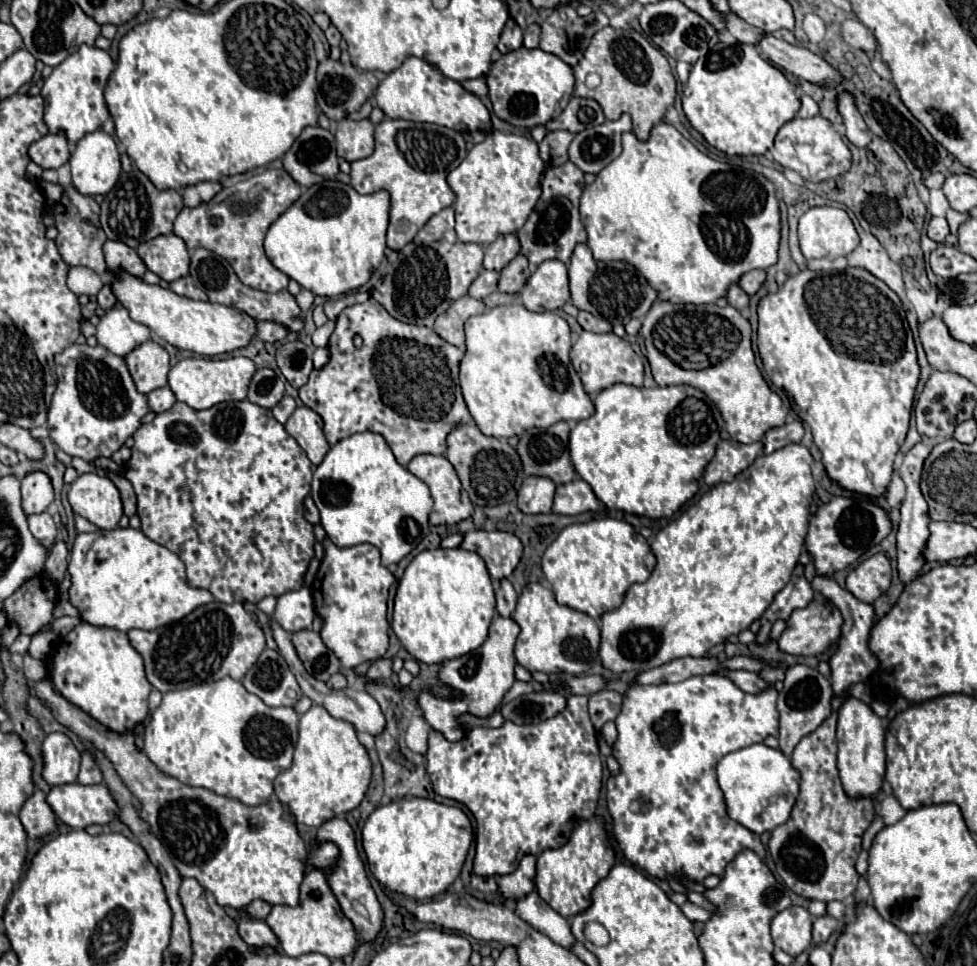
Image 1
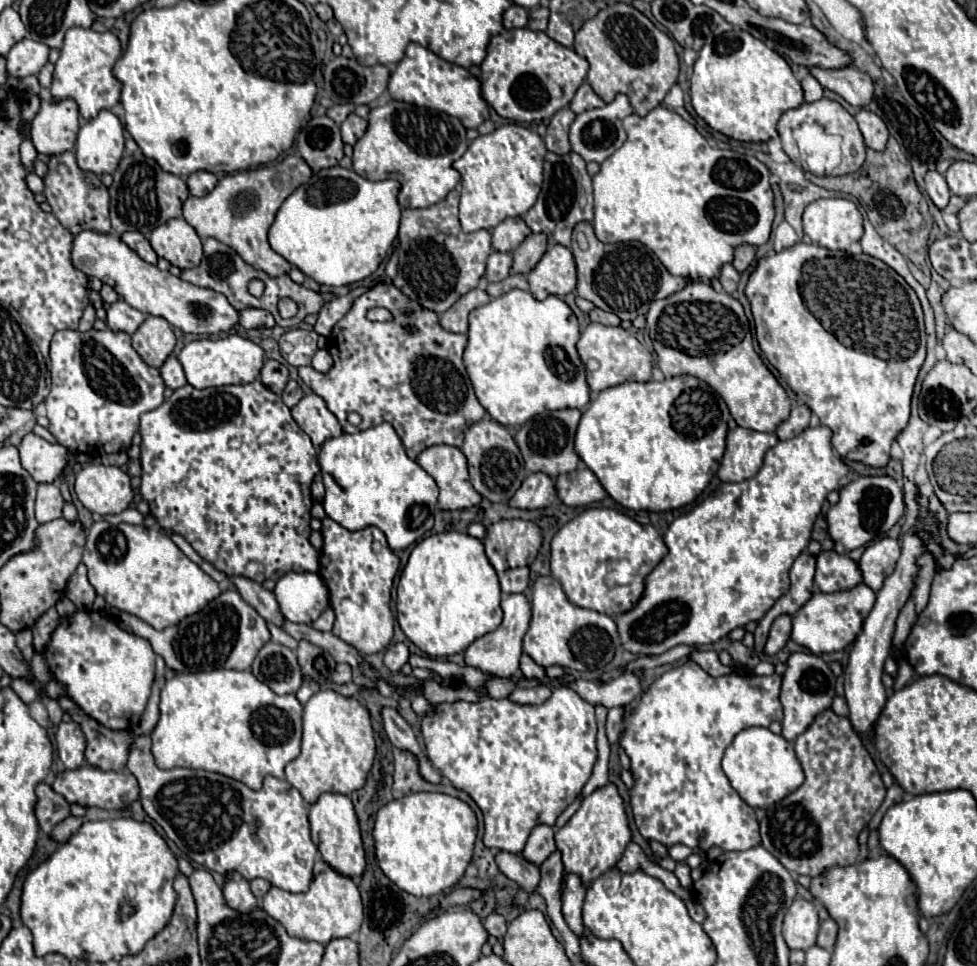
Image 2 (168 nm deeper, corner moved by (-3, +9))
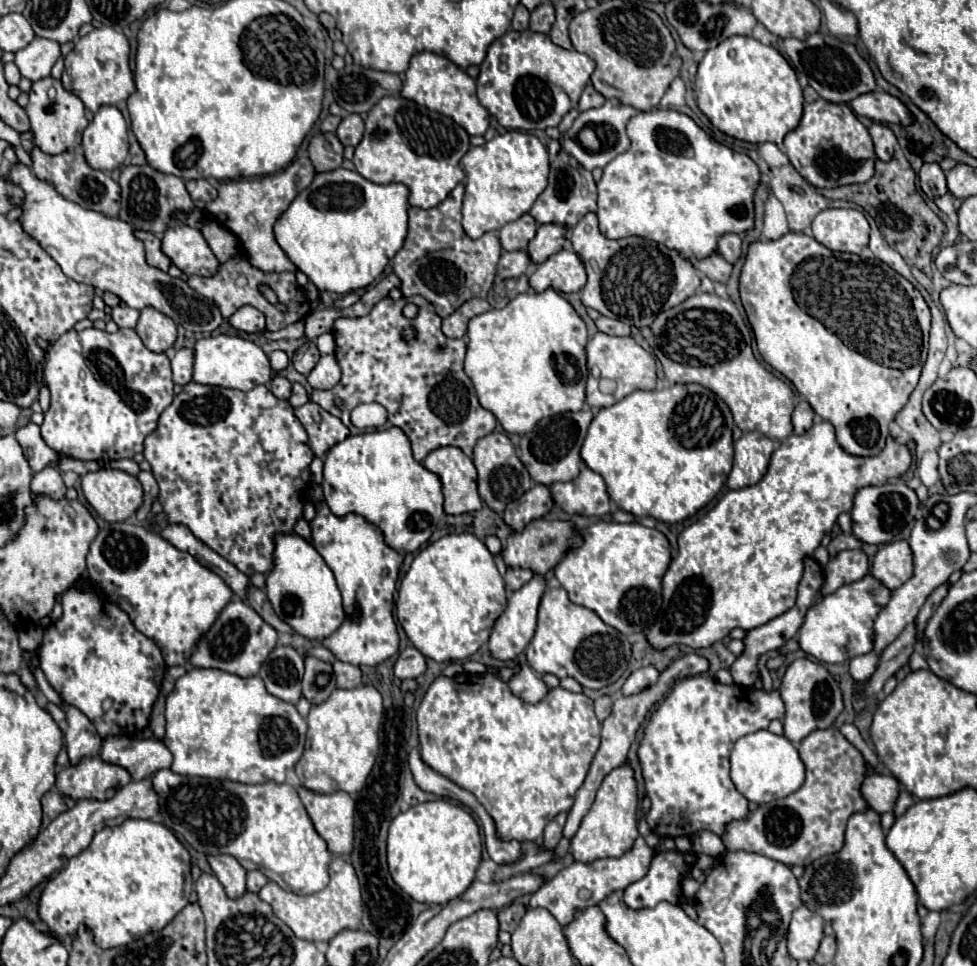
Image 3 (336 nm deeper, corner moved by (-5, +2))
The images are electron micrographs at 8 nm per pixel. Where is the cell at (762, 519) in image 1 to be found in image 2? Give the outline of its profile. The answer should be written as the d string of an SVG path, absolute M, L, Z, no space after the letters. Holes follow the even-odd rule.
M816 426L816 428L806 428L804 432L800 432L798 436L790 438L790 440L780 440L776 446L772 446L766 452L764 464L762 464L762 468L760 468L760 472L756 476L752 476L750 480L738 482L738 484L720 484L716 488L716 492L710 494L706 500L702 500L690 514L680 516L680 518L676 518L670 524L668 532L664 534L664 542L668 546L668 554L662 558L662 562L646 578L646 590L644 590L642 600L630 612L624 612L624 614L616 616L620 642L622 642L622 646L628 652L632 652L636 656L652 656L652 654L664 654L666 650L670 650L670 648L674 648L678 644L690 644L690 646L692 644L712 644L712 642L724 638L730 630L734 630L738 626L744 628L748 622L758 622L772 608L772 604L790 590L790 578L788 578L790 566L800 556L800 552L806 550L806 546L810 542L812 526L814 526L814 522L816 522L816 518L818 518L818 514L822 510L822 504L824 504L826 496L832 490L840 490L840 480L850 474L850 466L832 450L830 438L832 438L830 428Z

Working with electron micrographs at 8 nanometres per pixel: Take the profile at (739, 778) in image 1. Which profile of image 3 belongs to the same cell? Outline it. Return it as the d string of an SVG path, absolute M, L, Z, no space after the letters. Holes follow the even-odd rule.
M754 731L740 737L730 753L730 777L736 789L752 803L766 805L774 799L788 797L804 783L804 763L798 757L796 747L786 739L770 731Z

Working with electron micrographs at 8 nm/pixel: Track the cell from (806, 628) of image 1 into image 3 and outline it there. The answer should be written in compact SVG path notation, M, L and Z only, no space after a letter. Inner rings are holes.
M872 575L856 583L842 585L834 593L826 595L820 603L812 605L806 613L806 621L798 631L798 645L808 655L822 663L842 663L848 657L868 653L872 649L872 625L880 609L886 607L890 599L890 589L886 589Z

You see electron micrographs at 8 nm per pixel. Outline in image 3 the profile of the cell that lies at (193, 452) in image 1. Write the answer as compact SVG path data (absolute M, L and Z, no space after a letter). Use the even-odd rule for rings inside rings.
M190 381L174 397L170 407L164 409L164 413L158 419L156 431L146 437L146 441L144 441L144 459L150 463L152 473L154 473L156 481L158 481L158 487L160 487L158 501L162 503L162 509L164 509L164 515L166 515L168 523L188 527L204 545L214 549L220 557L224 557L228 563L232 563L238 571L242 571L248 577L254 575L254 573L268 575L274 569L274 547L276 547L274 539L280 533L292 533L296 521L302 517L302 509L304 509L302 493L304 493L306 485L310 483L310 463L314 459L314 453L312 453L310 443L308 443L308 435L306 435L304 427L300 425L300 421L296 419L294 409L290 407L288 401L276 399L266 385L256 385L252 391L234 391L234 389L208 387L208 385L200 385L200 383Z

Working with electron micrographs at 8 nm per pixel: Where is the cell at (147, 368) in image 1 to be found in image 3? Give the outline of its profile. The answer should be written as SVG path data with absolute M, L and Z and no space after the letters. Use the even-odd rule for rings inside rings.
M146 307L144 311L140 311L136 333L146 349L154 353L164 353L176 341L176 323L160 311Z

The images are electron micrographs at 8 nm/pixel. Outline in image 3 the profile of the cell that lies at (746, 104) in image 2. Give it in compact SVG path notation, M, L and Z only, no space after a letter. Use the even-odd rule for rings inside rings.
M728 37L718 47L706 51L696 73L696 99L698 99L700 111L710 119L710 123L716 129L720 129L722 133L734 139L748 141L748 143L770 141L780 145L784 135L798 125L802 117L802 107L804 107L802 89L794 69L774 47L762 45L760 41L752 37Z

